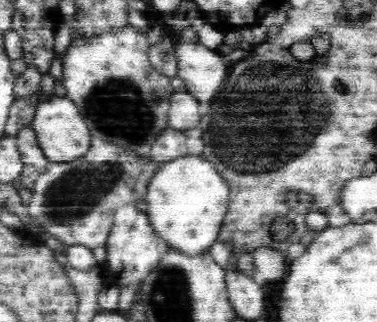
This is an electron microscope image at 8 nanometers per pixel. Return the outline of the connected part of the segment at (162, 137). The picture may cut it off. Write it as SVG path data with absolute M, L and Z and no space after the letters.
M167 126L151 146L151 160L158 162L159 165L175 161L191 151L190 144L182 130Z

